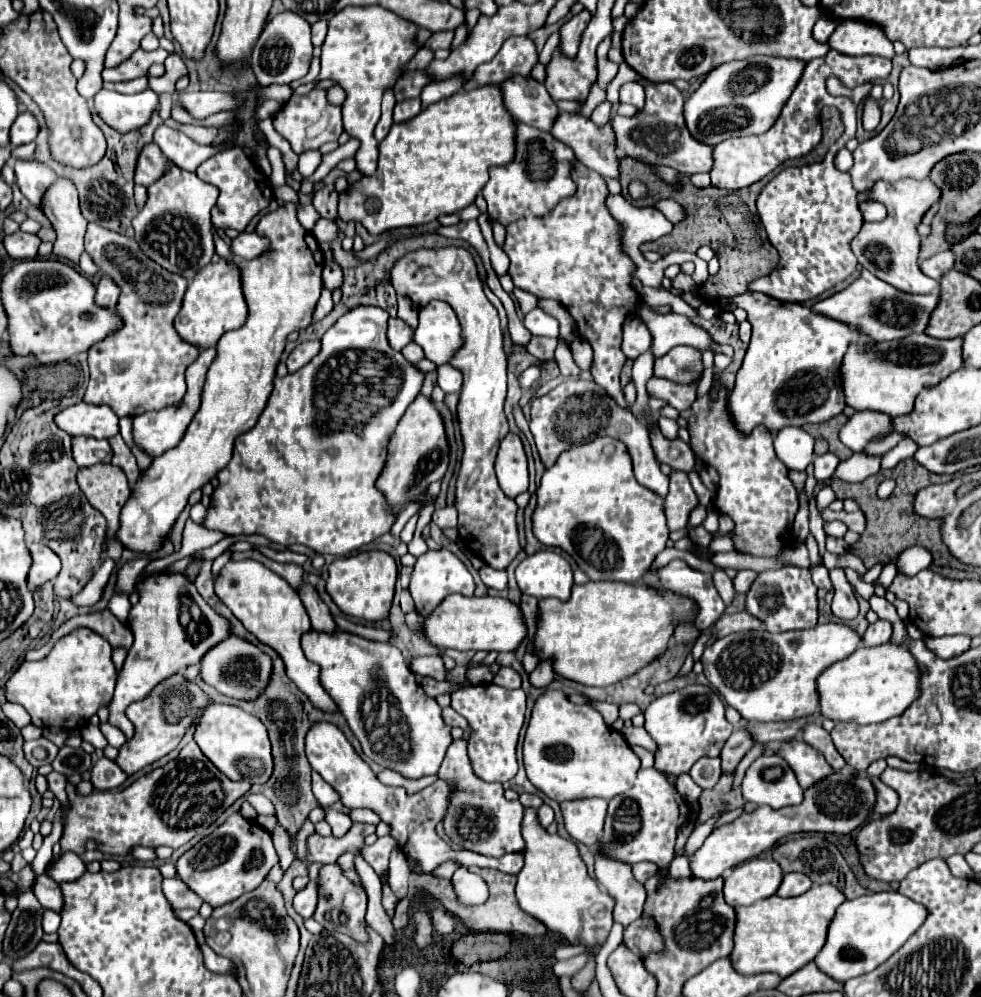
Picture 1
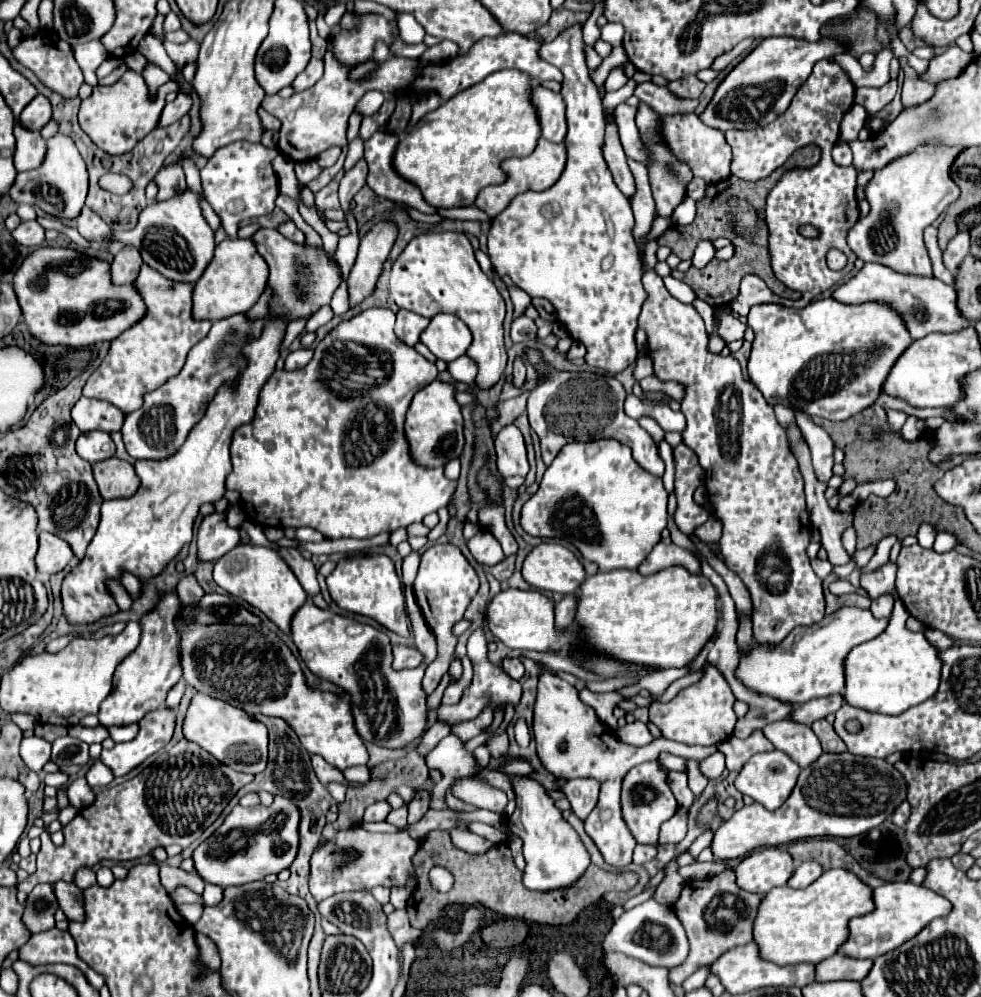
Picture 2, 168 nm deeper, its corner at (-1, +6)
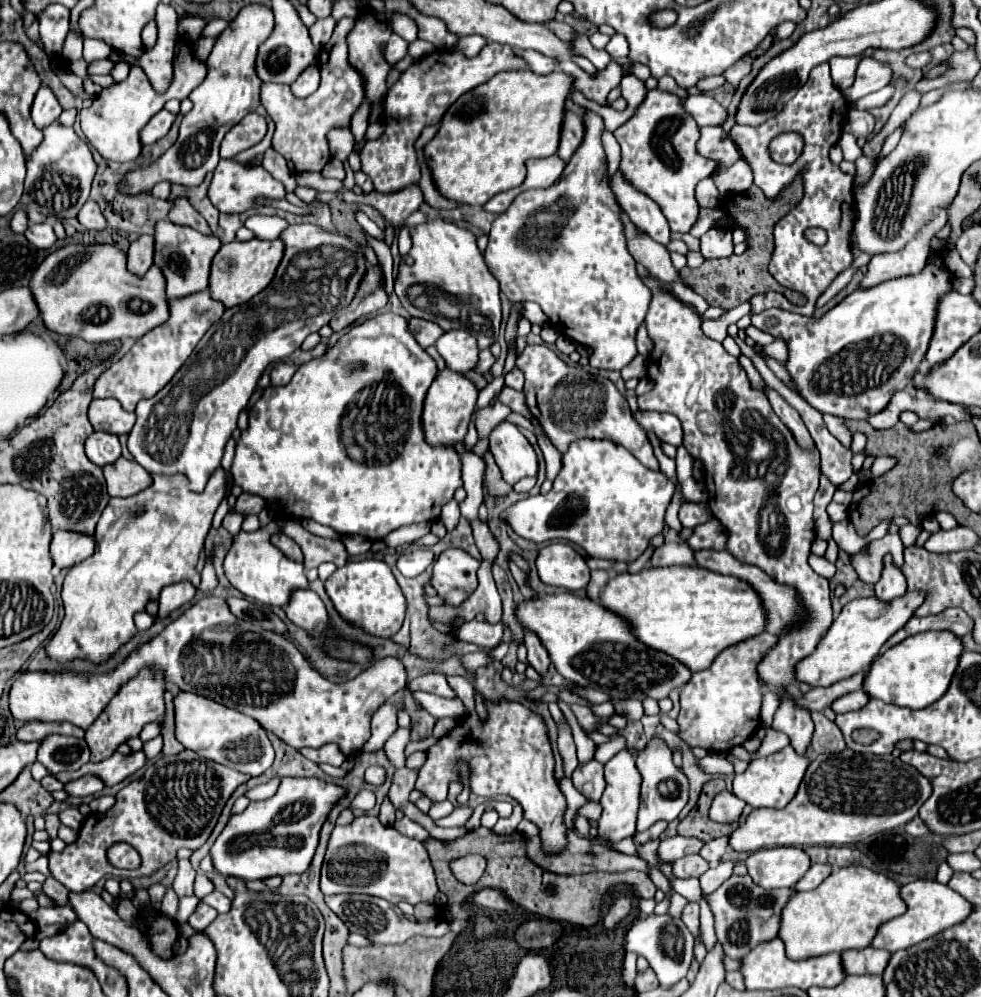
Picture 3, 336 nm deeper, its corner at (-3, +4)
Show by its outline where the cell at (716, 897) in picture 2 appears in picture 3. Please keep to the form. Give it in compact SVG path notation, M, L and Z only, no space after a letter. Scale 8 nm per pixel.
M731 876L715 892L707 894L705 900L715 918L715 934L725 954L729 958L739 960L743 954L747 954L747 950L755 948L759 942L775 938L779 932L779 914L781 908L787 904L789 894L793 894L791 888L763 890L761 886L755 886L749 876Z

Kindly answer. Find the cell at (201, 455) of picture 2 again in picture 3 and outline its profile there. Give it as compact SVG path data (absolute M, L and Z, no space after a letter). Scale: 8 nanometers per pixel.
M217 468L203 492L189 490L183 474L151 474L151 478L153 484L133 498L109 500L97 522L93 556L67 572L61 590L65 618L45 646L51 658L59 662L73 658L107 660L135 634L133 614L143 610L147 600L159 598L163 586L181 580L199 584L195 564L213 514L227 496L227 470Z

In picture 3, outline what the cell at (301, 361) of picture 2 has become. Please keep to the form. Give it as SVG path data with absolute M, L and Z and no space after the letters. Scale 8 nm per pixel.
M279 362L273 368L273 372L271 372L271 384L275 384L275 386L287 384L291 380L291 376L295 374L295 370L297 370L295 364L283 364L283 362Z

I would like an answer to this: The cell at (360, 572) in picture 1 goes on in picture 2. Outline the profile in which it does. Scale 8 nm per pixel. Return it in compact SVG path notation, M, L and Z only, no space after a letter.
M355 554L339 560L337 568L327 576L327 588L335 604L347 612L369 616L387 630L409 638L409 622L405 612L405 598L395 566L385 554Z

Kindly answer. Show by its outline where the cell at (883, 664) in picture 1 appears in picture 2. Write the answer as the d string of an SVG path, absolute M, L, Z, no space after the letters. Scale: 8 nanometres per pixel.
M897 598L887 630L881 636L873 638L871 642L865 642L849 652L849 656L845 660L845 692L843 692L847 704L857 706L857 708L865 708L869 712L879 712L879 714L901 714L901 712L933 698L933 694L939 688L939 678L941 678L939 650L925 638L923 632L907 630L905 628L907 618L909 618L909 612L901 604L901 600Z

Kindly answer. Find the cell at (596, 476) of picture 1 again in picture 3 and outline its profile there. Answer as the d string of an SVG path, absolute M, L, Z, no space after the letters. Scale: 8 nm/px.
M577 440L563 454L563 468L557 474L553 488L547 494L529 496L515 506L507 508L501 518L525 540L547 542L547 540L569 540L581 546L591 558L605 558L615 562L635 562L649 546L651 538L661 534L665 528L665 512L671 504L675 486L663 472L645 468L627 448L611 440Z

